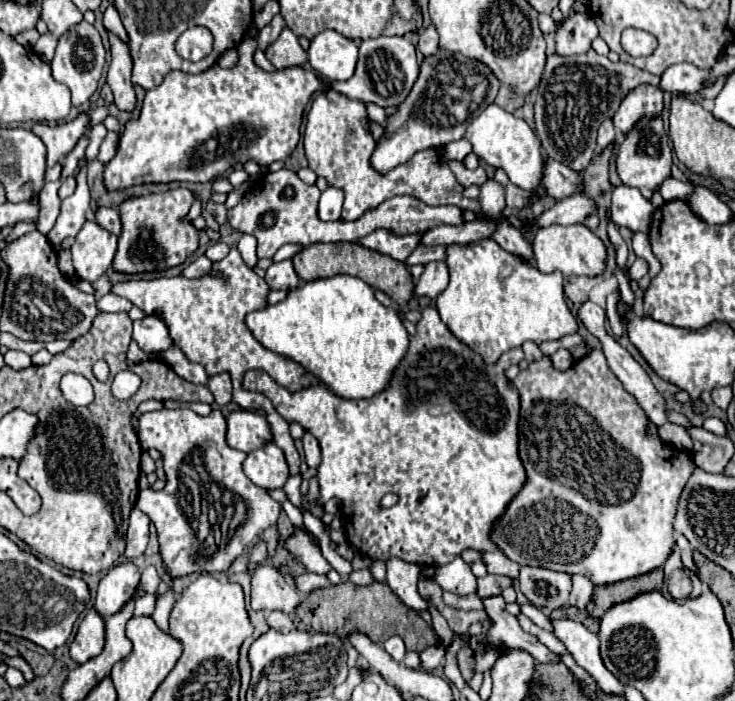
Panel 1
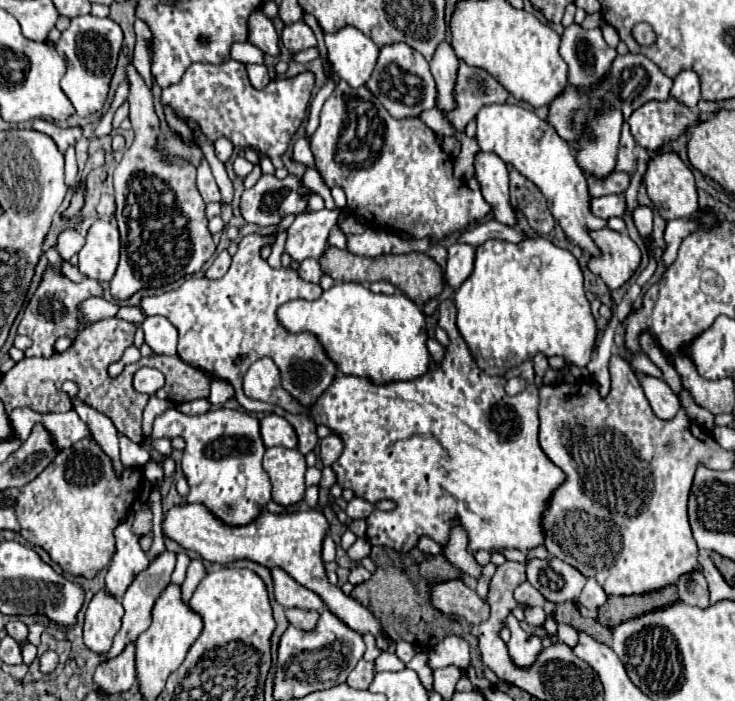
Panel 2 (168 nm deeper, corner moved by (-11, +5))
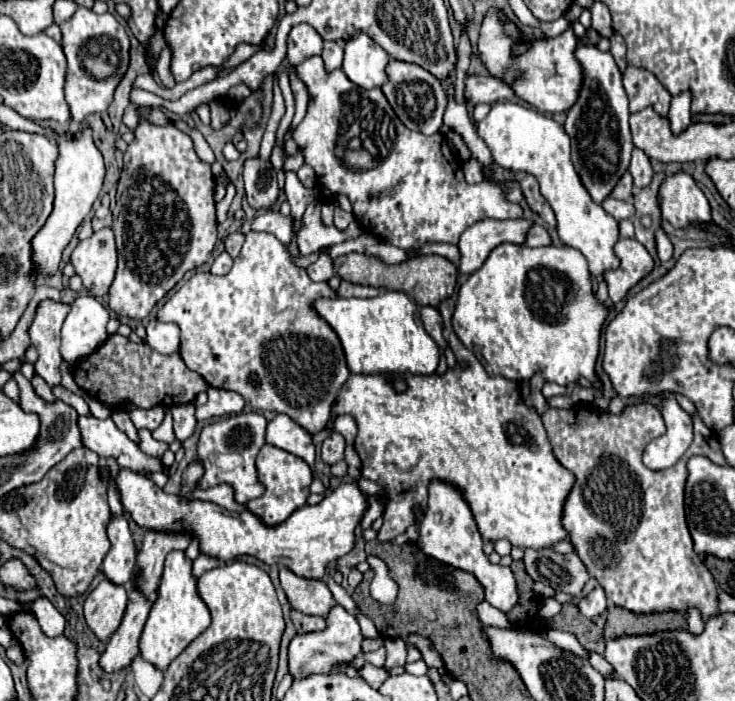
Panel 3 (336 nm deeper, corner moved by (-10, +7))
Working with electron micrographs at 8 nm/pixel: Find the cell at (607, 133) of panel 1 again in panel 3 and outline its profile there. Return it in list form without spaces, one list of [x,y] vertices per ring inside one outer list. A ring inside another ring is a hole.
[[[638,147],[632,149],[632,159],[630,159],[630,167],[628,167],[630,175],[634,177],[634,185],[636,187],[646,187],[652,179],[652,165],[650,165],[650,159],[646,157],[644,151],[640,151]]]

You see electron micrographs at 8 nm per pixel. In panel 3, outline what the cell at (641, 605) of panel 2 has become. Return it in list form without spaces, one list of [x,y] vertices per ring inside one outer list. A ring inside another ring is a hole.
[[[610,607],[604,627],[604,637],[618,635],[638,635],[646,631],[664,629],[686,629],[684,611],[664,611],[664,613],[632,613],[622,607]]]

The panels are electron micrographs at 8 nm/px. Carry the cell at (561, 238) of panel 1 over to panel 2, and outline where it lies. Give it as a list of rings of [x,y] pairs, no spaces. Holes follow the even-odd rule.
[[[613,229],[593,231],[591,237],[601,249],[601,257],[591,257],[589,269],[599,275],[611,291],[615,291],[629,281],[639,267],[641,251],[627,233],[617,233]]]

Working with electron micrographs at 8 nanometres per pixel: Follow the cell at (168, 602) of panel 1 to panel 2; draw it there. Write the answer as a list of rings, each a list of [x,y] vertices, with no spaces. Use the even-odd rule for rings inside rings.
[[[193,559],[191,565],[189,565],[189,569],[187,569],[187,577],[185,577],[183,585],[181,585],[181,589],[183,589],[183,601],[189,601],[189,599],[191,599],[195,587],[199,585],[199,581],[201,581],[205,575],[207,575],[207,569],[205,569],[203,561],[201,561],[201,559]]]

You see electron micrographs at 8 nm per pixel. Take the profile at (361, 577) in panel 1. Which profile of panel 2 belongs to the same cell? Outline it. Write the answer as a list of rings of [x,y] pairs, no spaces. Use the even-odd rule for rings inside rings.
[[[357,565],[357,567],[351,571],[351,575],[349,575],[349,583],[351,583],[351,585],[361,585],[361,583],[365,583],[369,577],[371,577],[371,573],[369,573],[363,565]]]

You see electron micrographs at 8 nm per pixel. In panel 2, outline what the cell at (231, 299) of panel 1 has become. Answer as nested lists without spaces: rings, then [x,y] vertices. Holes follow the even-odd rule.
[[[245,235],[239,241],[239,249],[233,255],[231,269],[225,273],[225,277],[191,277],[175,291],[145,297],[141,301],[141,307],[145,315],[161,315],[167,321],[171,321],[179,329],[177,355],[191,367],[201,369],[215,379],[231,383],[235,389],[235,399],[241,407],[245,407],[251,413],[263,411],[285,417],[299,437],[299,451],[307,455],[319,441],[315,433],[317,425],[311,421],[311,417],[307,417],[307,413],[291,415],[285,409],[275,407],[271,403],[249,399],[241,389],[241,381],[249,365],[255,363],[259,357],[271,357],[279,367],[283,389],[287,389],[287,393],[291,393],[291,397],[295,397],[295,401],[299,401],[305,409],[311,409],[311,405],[315,405],[315,401],[327,391],[327,387],[339,371],[313,333],[289,333],[279,323],[279,305],[291,299],[319,299],[323,289],[315,283],[303,281],[299,273],[291,267],[269,267],[267,259],[261,257],[261,249],[273,243],[275,235]]]

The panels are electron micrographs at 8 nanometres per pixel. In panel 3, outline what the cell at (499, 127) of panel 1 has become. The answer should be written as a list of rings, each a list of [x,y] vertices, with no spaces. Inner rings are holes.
[[[502,101],[494,103],[490,113],[478,123],[478,135],[490,147],[494,161],[514,173],[530,173],[540,183],[544,199],[556,213],[558,237],[564,245],[578,249],[590,267],[590,273],[596,279],[602,279],[606,269],[618,267],[618,257],[614,255],[614,243],[618,241],[618,223],[610,219],[598,203],[592,201],[590,193],[582,185],[572,157],[570,157],[570,139],[566,131],[548,115],[534,109],[522,107],[518,103]]]

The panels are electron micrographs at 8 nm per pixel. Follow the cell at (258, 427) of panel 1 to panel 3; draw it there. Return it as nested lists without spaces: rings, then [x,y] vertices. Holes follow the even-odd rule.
[[[276,415],[272,421],[268,421],[266,443],[302,457],[314,469],[316,449],[312,443],[312,435],[304,431],[298,423],[294,423],[288,415]]]

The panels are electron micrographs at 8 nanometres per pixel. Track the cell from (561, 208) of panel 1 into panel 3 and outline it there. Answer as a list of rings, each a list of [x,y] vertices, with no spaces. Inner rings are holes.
[[[606,197],[604,203],[602,203],[602,209],[604,209],[608,215],[612,215],[616,221],[634,217],[634,203],[632,203],[632,201],[618,201],[618,199]]]

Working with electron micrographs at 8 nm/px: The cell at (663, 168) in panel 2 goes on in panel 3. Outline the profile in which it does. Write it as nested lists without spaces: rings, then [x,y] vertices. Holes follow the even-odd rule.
[[[690,173],[668,175],[658,189],[662,217],[672,227],[690,227],[690,221],[710,221],[710,205]]]

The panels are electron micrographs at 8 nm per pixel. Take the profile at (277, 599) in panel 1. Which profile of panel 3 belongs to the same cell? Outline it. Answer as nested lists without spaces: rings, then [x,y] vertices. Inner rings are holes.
[[[280,567],[280,585],[282,585],[290,605],[306,615],[326,617],[328,611],[336,605],[332,593],[324,581],[302,579],[286,567]]]

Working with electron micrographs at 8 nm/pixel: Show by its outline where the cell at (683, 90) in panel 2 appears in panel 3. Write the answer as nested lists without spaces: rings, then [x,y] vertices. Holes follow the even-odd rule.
[[[682,91],[682,93],[678,93],[678,95],[672,97],[668,119],[670,119],[670,127],[672,127],[674,133],[684,131],[684,129],[692,123],[690,103],[692,103],[692,95],[690,95],[690,91]]]

